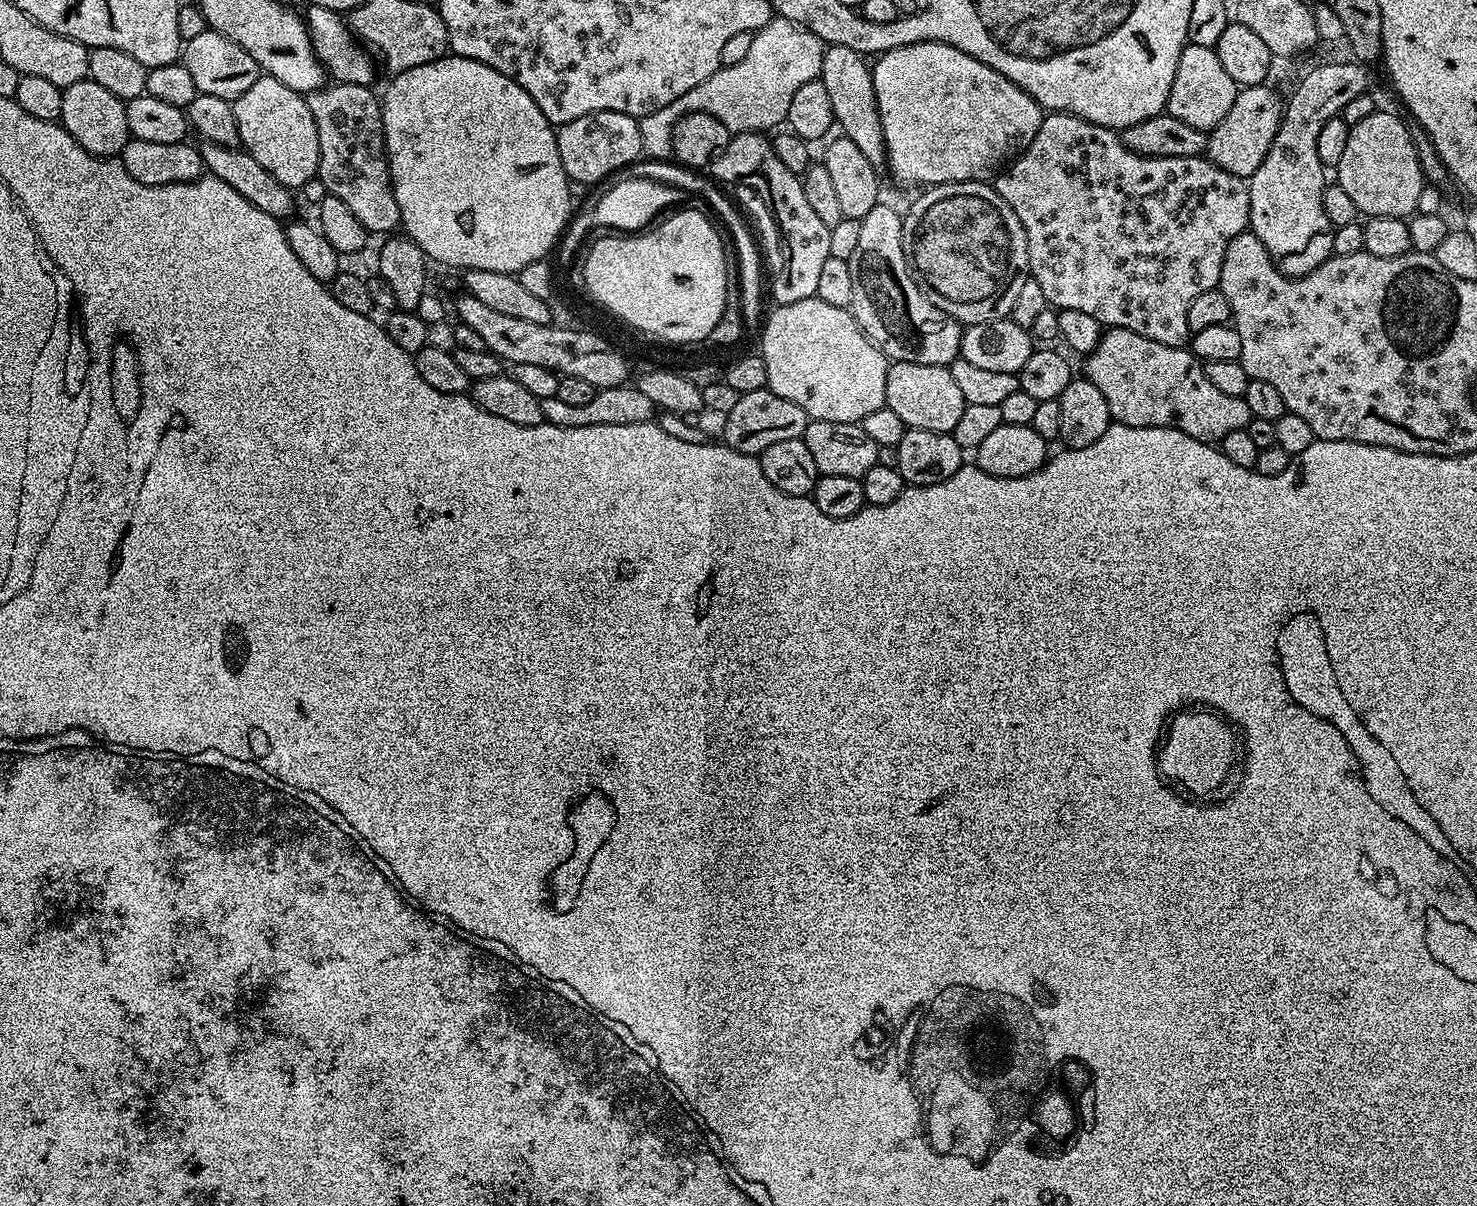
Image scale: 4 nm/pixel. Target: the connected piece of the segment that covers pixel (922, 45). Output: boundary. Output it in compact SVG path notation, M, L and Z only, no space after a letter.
M927 40L902 46L885 52L871 65L871 70L880 125L884 127L886 164L904 184L931 186L967 180L987 181L1028 148L1040 129L1042 109L1030 94L1010 82L1010 78L998 74L998 70L949 44Z

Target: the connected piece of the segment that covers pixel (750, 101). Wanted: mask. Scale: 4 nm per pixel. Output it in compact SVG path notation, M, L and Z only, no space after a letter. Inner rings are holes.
M776 16L765 28L753 35L750 50L742 62L734 66L722 66L706 82L698 82L694 90L686 90L682 98L639 117L640 147L645 157L664 162L672 156L672 131L687 112L701 112L718 118L729 133L767 133L767 128L776 130L787 121L790 101L794 94L811 80L820 79L824 61L825 43L808 28Z

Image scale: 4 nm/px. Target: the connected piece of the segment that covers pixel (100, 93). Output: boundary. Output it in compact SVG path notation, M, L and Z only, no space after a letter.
M79 80L62 91L62 114L59 123L91 156L101 158L119 157L120 151L127 146L130 139L126 122L125 101L110 94L103 86L93 80Z

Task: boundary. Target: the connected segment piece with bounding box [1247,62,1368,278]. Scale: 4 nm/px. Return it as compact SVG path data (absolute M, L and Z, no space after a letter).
M1351 62L1352 64L1320 64L1312 68L1296 84L1288 104L1283 105L1278 134L1274 134L1274 142L1262 158L1262 166L1254 170L1254 174L1247 181L1248 193L1250 194L1250 214L1248 215L1248 228L1256 235L1258 242L1266 246L1268 255L1276 264L1277 270L1283 276L1298 277L1306 276L1320 264L1328 261L1333 255L1332 250L1332 223L1324 213L1323 198L1326 187L1326 169L1323 162L1318 158L1316 139L1322 126L1330 122L1332 116L1341 115L1343 107L1352 98L1358 98L1368 88L1368 72L1363 63Z

